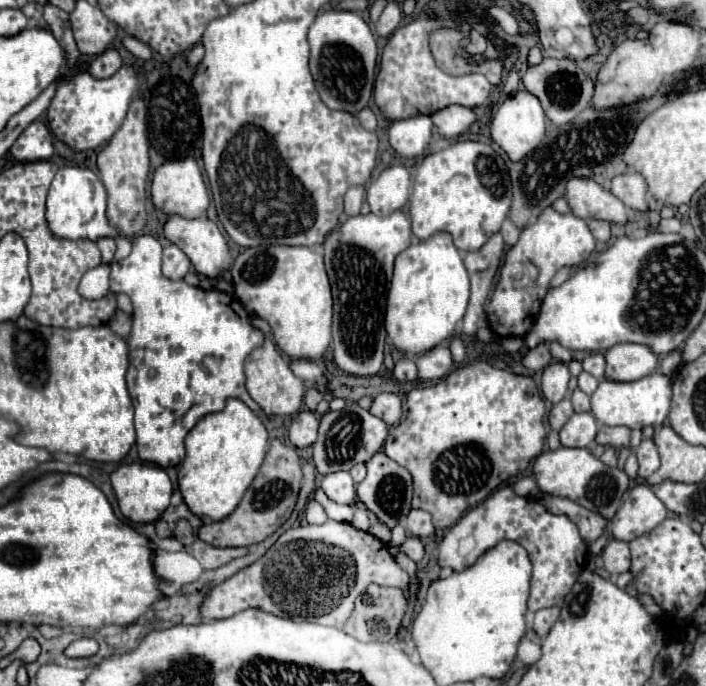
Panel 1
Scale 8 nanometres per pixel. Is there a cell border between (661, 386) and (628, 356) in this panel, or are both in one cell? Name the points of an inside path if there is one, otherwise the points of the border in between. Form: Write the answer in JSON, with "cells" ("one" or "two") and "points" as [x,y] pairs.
{"cells":"two","points":[[605,378],[614,381],[628,382],[642,379],[642,377],[646,377],[646,375],[651,375],[653,372],[658,371]]}

